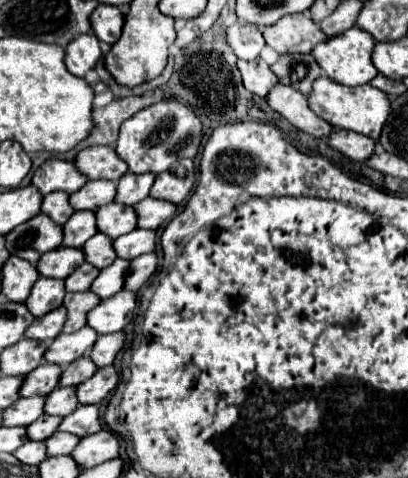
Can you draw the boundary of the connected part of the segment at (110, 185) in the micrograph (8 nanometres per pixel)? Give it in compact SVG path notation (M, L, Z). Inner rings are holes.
M86 182L78 192L70 194L70 204L74 206L74 210L96 210L104 204L114 202L114 194L114 182Z

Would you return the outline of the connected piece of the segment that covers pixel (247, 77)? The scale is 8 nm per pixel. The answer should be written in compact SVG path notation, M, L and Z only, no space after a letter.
M256 58L254 62L246 62L246 60L238 60L238 68L242 72L242 82L244 86L258 96L266 96L276 84L278 78L276 74L270 70L270 66L262 60Z

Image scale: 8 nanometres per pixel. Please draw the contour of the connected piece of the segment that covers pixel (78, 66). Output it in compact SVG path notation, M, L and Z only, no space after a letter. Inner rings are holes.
M82 34L82 38L74 38L70 46L66 46L66 68L74 76L84 76L88 70L96 66L102 58L102 50L98 38L94 34Z

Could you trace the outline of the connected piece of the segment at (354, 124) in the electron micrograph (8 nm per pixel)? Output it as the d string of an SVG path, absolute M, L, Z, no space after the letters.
M320 76L314 82L312 94L308 98L310 108L324 118L328 124L332 124L334 128L344 128L344 130L354 130L358 134L370 136L374 140L378 140L380 130L390 114L390 100L386 94L382 94L382 90L366 84L366 86L356 86L356 88L348 88L348 86L338 86L336 82L330 82L330 78Z

